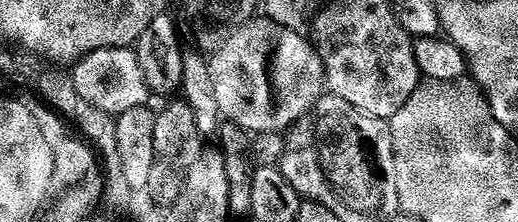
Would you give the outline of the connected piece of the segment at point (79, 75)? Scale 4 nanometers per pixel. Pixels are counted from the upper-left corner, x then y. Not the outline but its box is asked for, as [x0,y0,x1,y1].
[69,45,149,115]

